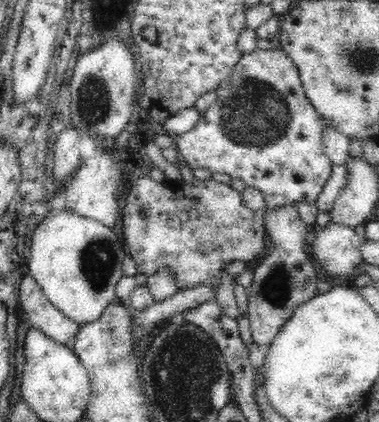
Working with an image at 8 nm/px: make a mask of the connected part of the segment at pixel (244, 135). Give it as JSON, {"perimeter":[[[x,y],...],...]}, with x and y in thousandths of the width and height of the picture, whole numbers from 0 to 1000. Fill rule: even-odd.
{"perimeter":[[[720,109],[702,118],[678,111],[668,116],[668,121],[646,123],[615,161],[612,175],[586,197],[586,201],[578,201],[570,218],[575,239],[528,273],[528,280],[509,306],[470,320],[467,358],[475,367],[475,384],[493,389],[512,405],[546,403],[557,410],[596,410],[612,424],[607,441],[628,455],[639,455],[644,445],[654,443],[678,448],[678,453],[694,460],[699,502],[778,476],[831,481],[836,462],[842,462],[842,453],[847,453],[847,443],[858,438],[858,429],[863,429],[868,415],[873,415],[876,391],[908,391],[910,379],[923,372],[918,348],[926,325],[897,306],[884,306],[881,301],[860,296],[855,282],[836,268],[836,261],[831,261],[831,254],[821,246],[821,239],[815,239],[815,232],[805,220],[799,194],[792,185],[789,161],[773,149],[773,142],[763,130],[752,126],[752,118],[734,109]]]}

